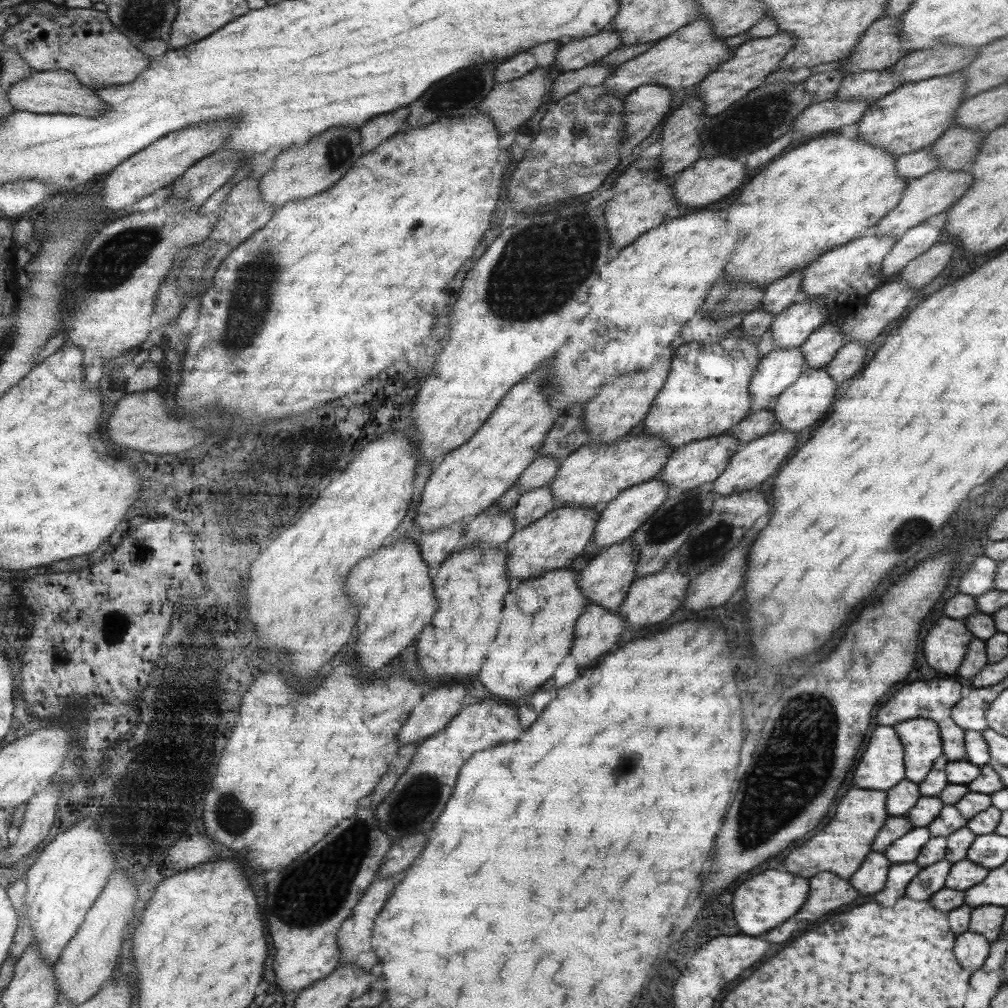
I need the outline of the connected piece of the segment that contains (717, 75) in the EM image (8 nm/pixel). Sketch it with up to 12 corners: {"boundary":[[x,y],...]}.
{"boundary":[[750,38],[695,86],[704,114],[762,87],[796,40]]}

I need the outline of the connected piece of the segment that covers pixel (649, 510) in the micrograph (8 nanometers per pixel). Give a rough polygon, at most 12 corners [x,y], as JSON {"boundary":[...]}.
{"boundary":[[657,476],[600,508],[592,538],[600,552],[622,544],[663,506]]}

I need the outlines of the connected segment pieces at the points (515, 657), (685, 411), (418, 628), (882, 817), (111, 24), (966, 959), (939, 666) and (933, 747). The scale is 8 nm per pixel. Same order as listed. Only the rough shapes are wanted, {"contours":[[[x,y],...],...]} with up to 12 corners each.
{"contours":[[[569,567],[528,578],[504,608],[480,682],[534,694],[571,654],[588,596]],[[740,326],[674,352],[644,433],[670,448],[735,427],[764,356]],[[400,536],[348,576],[362,678],[431,624],[433,572]],[[852,787],[786,872],[850,880],[890,818],[888,791]],[[34,9],[6,30],[36,71],[96,92],[135,82],[142,53],[107,11]],[[970,930],[956,938],[956,960],[974,972],[991,950],[987,937]],[[942,616],[924,638],[928,666],[958,674],[974,638]],[[908,719],[893,726],[907,779],[924,781],[943,756],[939,725]]]}

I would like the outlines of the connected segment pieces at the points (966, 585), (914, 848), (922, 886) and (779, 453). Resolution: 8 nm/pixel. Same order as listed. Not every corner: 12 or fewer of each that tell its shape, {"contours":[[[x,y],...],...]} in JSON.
{"contours":[[[976,557],[958,578],[958,593],[994,590],[996,561]],[[913,827],[885,852],[892,864],[915,862],[930,840],[929,827]],[[945,858],[924,867],[908,884],[908,898],[928,900],[951,874]],[[777,429],[742,445],[716,479],[720,497],[755,490],[794,448]]]}

